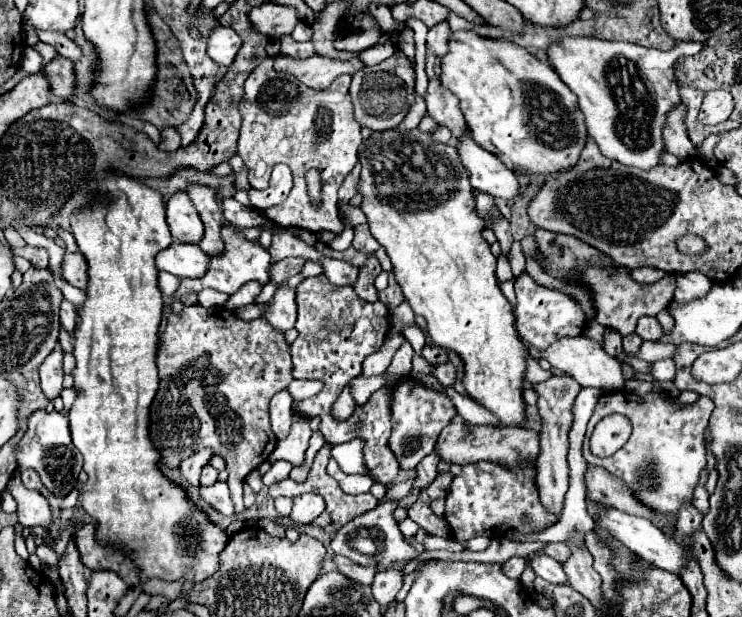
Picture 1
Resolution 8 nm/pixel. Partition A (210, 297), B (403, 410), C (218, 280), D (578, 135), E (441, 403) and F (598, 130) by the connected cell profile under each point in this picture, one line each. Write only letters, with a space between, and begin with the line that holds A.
A
B E
C
D
F

